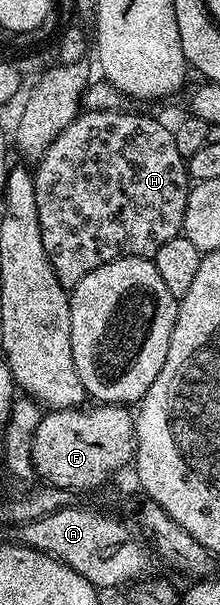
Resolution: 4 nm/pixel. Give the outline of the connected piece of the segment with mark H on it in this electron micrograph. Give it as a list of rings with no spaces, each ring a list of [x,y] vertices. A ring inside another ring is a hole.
[[[127,109],[117,111],[91,111],[85,110],[76,116],[58,137],[46,149],[46,153],[35,164],[36,196],[38,197],[38,225],[42,229],[42,246],[46,249],[46,257],[50,257],[50,265],[58,277],[58,281],[65,289],[71,289],[86,277],[98,265],[106,265],[115,259],[152,259],[174,236],[181,234],[184,229],[184,214],[186,213],[186,201],[190,190],[190,176],[186,156],[178,153],[176,137],[171,126],[159,123],[148,115],[131,115]]]

